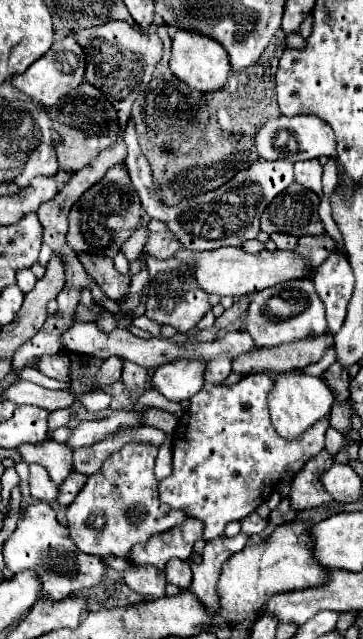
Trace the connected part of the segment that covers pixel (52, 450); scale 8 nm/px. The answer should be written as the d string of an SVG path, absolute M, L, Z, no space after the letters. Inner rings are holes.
M43 440L39 444L21 444L17 450L25 464L41 464L55 484L61 484L71 474L69 468L73 464L73 452L69 452L65 444Z

